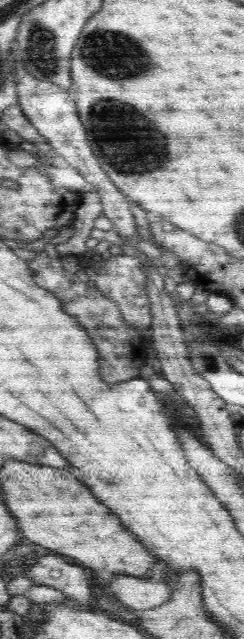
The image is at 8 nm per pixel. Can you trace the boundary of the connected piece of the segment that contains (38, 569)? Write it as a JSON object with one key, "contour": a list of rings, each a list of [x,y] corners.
{"contour":[[[47,555],[38,558],[36,564],[23,572],[34,584],[54,587],[74,602],[91,608],[96,607],[91,597],[90,571],[78,563],[70,564],[58,555]]]}

